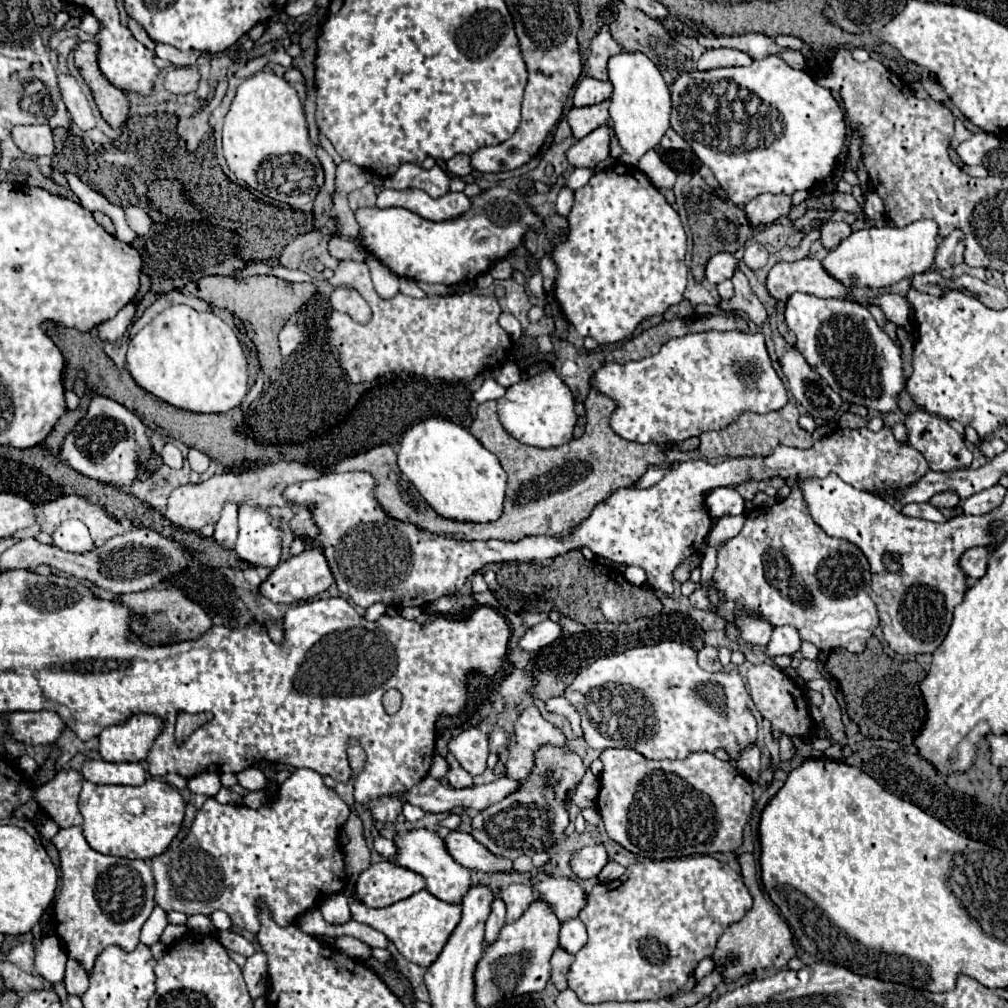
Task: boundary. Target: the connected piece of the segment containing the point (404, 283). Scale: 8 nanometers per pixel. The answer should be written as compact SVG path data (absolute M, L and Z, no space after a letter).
M408 278L401 279L400 292L414 298L423 298L426 296L423 290L418 286L417 282Z

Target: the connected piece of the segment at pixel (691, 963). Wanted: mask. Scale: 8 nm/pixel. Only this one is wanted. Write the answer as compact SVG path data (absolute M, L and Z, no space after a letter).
M710 855L628 865L618 883L596 883L588 893L586 905L578 913L578 919L588 929L588 943L574 955L574 963L568 971L568 987L584 1003L670 999L686 985L696 965L712 955L724 929L730 923L738 923L750 907L752 895L748 893L742 875L728 863Z

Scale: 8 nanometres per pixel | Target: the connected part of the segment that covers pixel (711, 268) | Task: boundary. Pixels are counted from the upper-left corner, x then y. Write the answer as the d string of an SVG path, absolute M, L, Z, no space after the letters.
M716 253L710 257L706 265L706 279L714 285L726 281L732 277L734 267L738 267L738 261L734 259L732 253Z

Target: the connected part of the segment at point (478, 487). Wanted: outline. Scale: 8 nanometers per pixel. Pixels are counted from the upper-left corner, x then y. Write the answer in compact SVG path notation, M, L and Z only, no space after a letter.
M430 417L406 429L400 441L398 467L442 517L488 523L502 513L506 471L498 457L464 427L448 419Z

